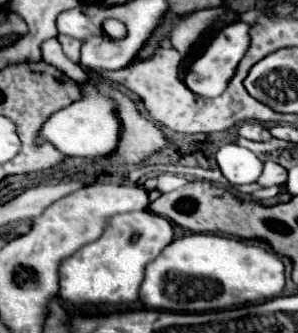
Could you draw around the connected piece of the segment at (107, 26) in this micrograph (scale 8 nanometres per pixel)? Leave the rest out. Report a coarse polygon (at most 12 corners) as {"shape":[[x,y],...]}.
{"shape":[[104,20],[110,38],[124,38],[126,26],[120,20]]}

